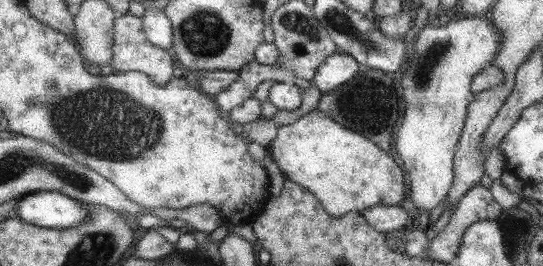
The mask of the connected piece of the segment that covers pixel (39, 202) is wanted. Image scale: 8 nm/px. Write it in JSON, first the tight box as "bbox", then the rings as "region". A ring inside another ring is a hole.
{"bbox":[16,192,88,229],"region":[[[62,192],[29,193],[17,203],[16,216],[22,224],[64,229],[79,226],[88,217],[85,203]]]}

